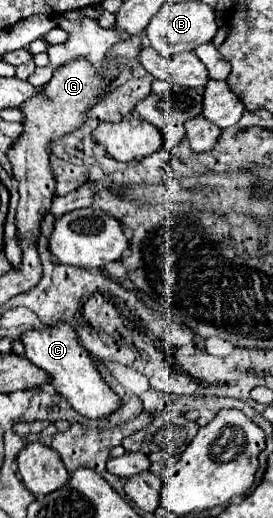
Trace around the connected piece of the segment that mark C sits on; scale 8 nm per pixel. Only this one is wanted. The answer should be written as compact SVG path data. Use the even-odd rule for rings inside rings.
M55 324L43 330L27 330L19 340L25 346L25 358L29 358L53 378L57 394L65 396L79 414L87 418L101 418L119 408L119 396L113 394L111 388L101 380L97 368L91 362L91 354L83 348L75 328L67 328L67 324Z

